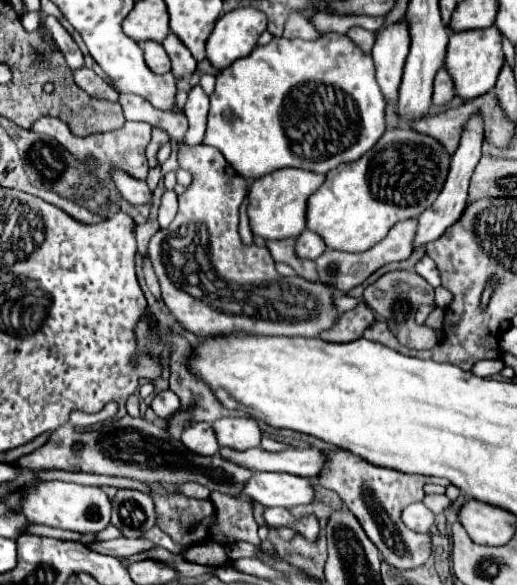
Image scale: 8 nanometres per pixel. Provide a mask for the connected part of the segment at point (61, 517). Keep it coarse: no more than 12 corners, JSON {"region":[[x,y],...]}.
{"region":[[55,480],[29,488],[33,524],[97,534],[111,502],[97,486]]}

